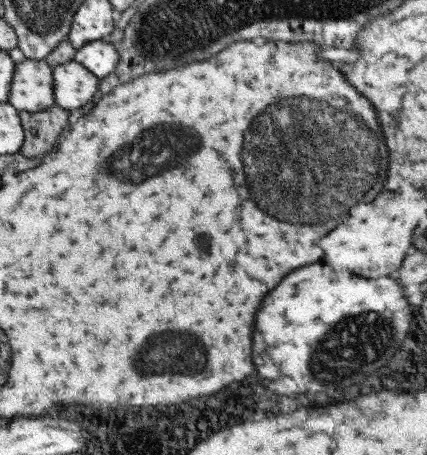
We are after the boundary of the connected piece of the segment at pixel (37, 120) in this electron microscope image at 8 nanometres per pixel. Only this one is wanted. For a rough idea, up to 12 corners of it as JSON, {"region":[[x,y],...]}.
{"region":[[58,105],[19,111],[26,158],[52,150],[68,123]]}

